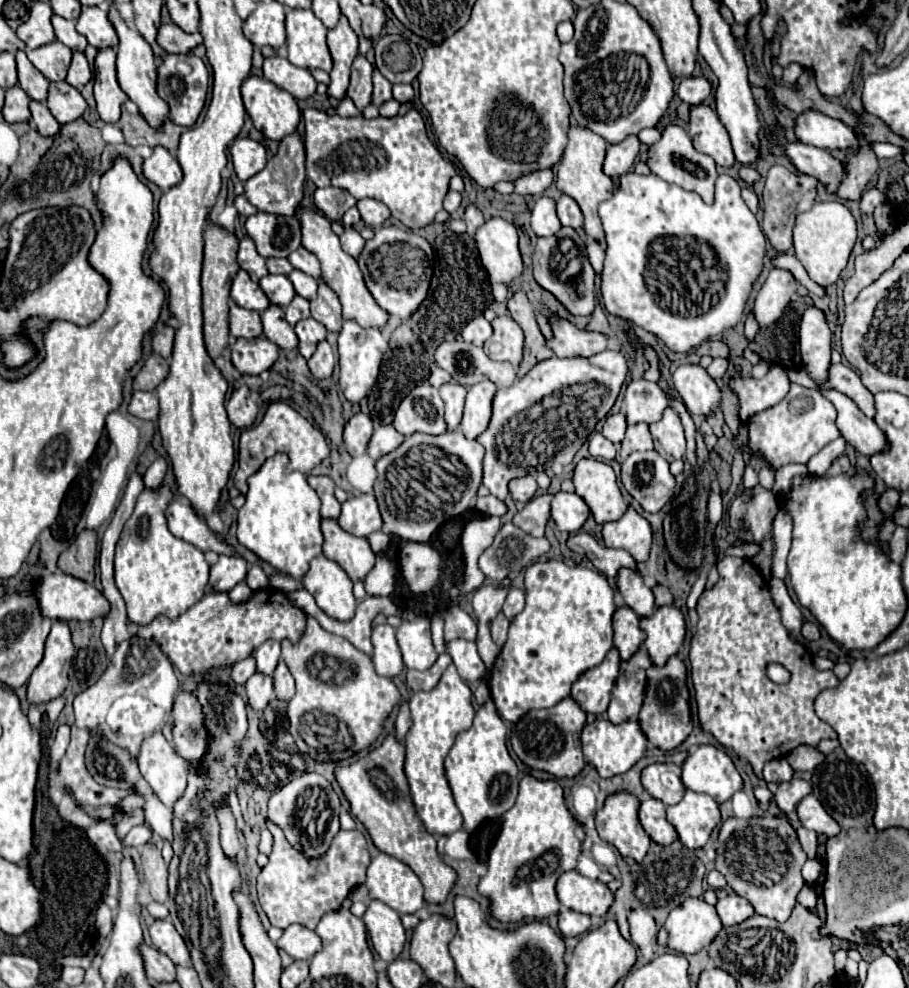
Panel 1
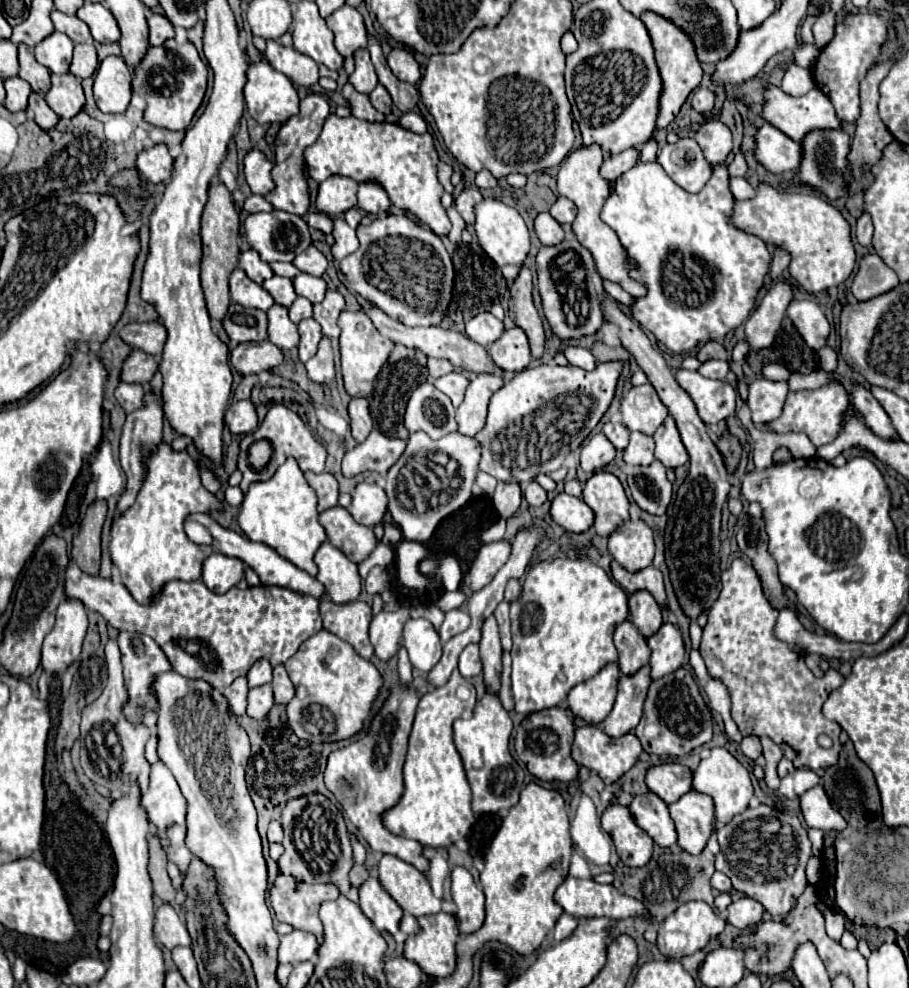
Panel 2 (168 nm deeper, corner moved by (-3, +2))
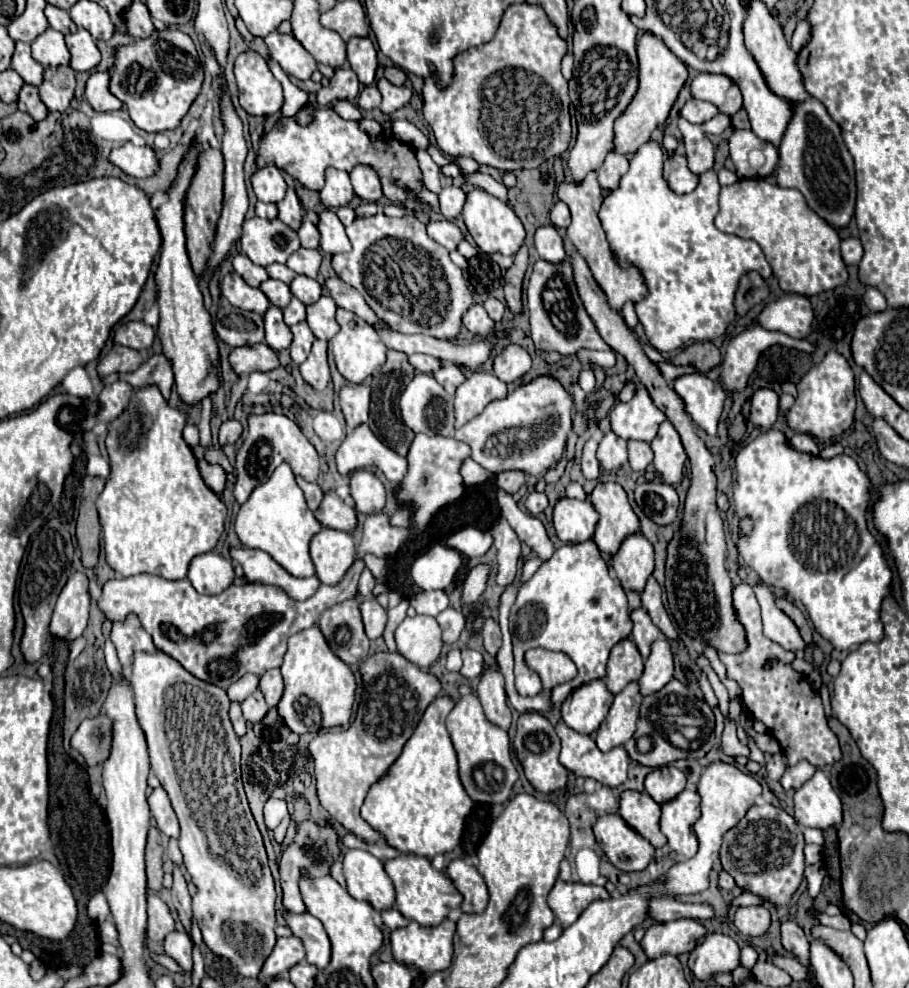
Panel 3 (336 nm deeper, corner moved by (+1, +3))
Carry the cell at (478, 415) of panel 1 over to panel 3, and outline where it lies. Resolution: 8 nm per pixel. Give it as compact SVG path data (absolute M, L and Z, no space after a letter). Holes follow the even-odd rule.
M473 372L455 392L455 428L461 428L493 400L507 398L507 386L489 372Z

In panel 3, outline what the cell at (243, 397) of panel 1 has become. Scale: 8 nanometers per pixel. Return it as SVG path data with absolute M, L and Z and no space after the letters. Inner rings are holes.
M227 420L221 424L221 430L219 430L219 444L225 446L225 444L235 444L239 440L243 432L243 426L237 422L237 420Z

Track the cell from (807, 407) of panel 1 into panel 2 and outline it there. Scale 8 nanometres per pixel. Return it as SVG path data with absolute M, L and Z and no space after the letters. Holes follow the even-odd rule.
M827 385L817 391L791 391L787 397L787 403L783 407L783 413L779 419L767 423L767 429L773 433L805 433L815 447L831 443L839 433L839 423L843 419L843 413L849 405L849 395L843 385Z

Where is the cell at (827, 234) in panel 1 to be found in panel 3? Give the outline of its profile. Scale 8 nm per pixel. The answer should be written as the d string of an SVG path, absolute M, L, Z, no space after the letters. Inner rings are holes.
M763 178L737 180L721 188L719 204L717 228L739 238L755 240L771 264L783 292L815 296L847 282L847 266L841 260L841 238L837 230L829 228L829 224L805 204L801 192L779 188Z

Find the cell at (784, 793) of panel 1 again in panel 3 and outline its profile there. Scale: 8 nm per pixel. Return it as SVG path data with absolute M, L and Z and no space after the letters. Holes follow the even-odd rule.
M801 760L797 762L795 766L789 766L781 778L781 784L785 790L791 790L791 788L801 788L813 774L815 774L815 766L811 766L807 760Z

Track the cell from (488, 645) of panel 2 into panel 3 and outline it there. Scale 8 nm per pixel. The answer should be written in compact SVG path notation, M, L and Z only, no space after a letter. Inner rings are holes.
M487 668L481 676L481 682L477 686L477 696L483 704L485 716L495 726L509 730L511 726L511 710L507 706L507 696L503 688L503 676L499 668Z

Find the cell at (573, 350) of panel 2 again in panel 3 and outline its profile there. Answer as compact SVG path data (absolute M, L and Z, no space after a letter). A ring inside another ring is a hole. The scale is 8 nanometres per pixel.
M589 368L581 372L581 376L579 376L579 386L583 388L585 394L593 394L593 392L595 392L597 380L595 380L595 376L593 376L593 372L591 372Z

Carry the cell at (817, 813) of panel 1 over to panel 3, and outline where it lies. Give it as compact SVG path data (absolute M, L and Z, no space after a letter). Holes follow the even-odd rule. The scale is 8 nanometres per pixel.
M817 770L797 792L795 792L795 820L799 826L809 828L831 828L841 826L841 798L831 788L829 776Z

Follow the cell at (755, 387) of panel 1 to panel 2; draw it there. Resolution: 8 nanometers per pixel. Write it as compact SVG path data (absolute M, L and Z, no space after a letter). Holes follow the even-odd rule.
M755 379L749 385L749 409L755 425L763 425L781 415L785 399L789 393L787 381L771 381L771 379Z

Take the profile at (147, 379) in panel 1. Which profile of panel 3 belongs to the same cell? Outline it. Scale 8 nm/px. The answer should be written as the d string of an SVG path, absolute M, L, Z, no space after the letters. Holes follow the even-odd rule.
M115 344L109 350L109 354L99 360L97 372L101 376L107 376L111 372L133 372L133 370L137 370L141 366L141 362L143 362L143 356L137 350Z

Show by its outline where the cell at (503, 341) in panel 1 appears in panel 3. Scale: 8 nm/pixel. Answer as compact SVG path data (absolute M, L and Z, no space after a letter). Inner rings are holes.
M515 344L507 346L501 354L497 354L493 362L493 374L505 384L519 380L523 374L529 372L529 368L531 368L529 354Z

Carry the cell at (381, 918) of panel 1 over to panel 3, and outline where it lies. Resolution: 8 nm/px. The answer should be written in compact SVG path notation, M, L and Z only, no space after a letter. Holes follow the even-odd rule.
M347 850L343 854L343 874L347 878L347 890L353 898L371 902L373 908L379 912L385 908L391 908L395 904L395 890L393 890L393 884L391 884L387 872L383 870L383 862L379 858L375 858L371 852Z

